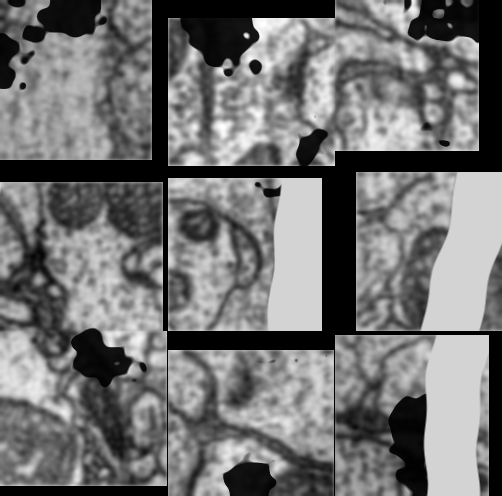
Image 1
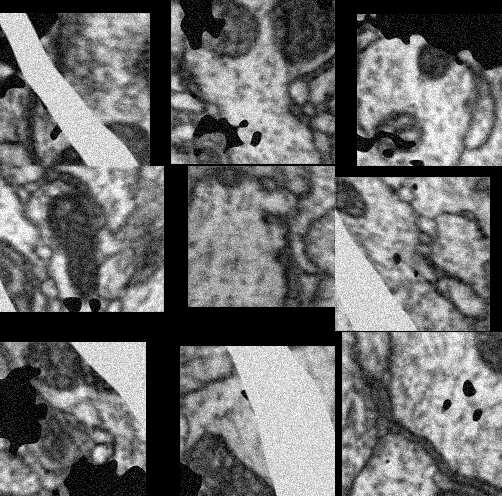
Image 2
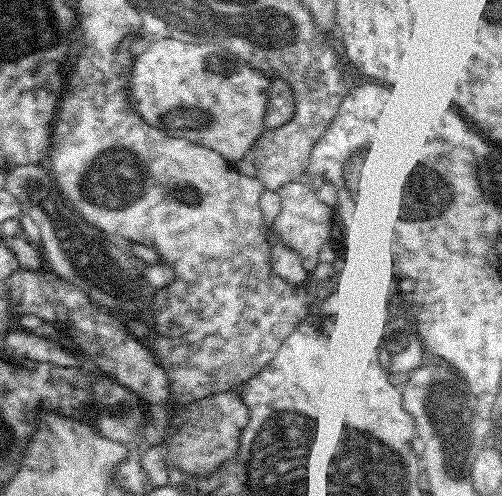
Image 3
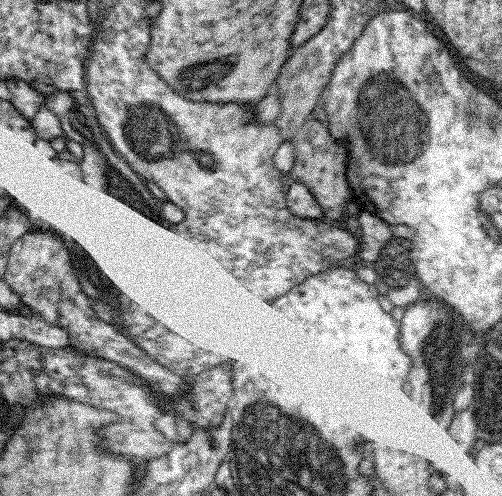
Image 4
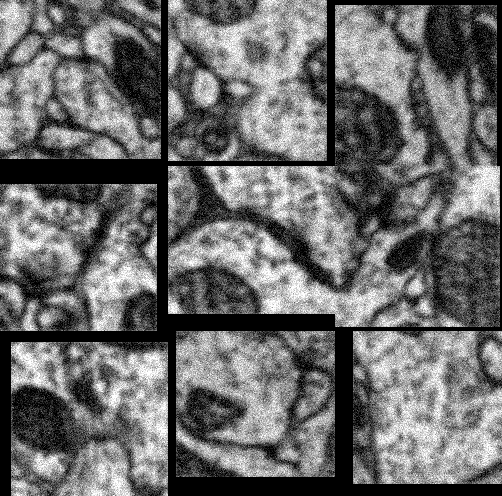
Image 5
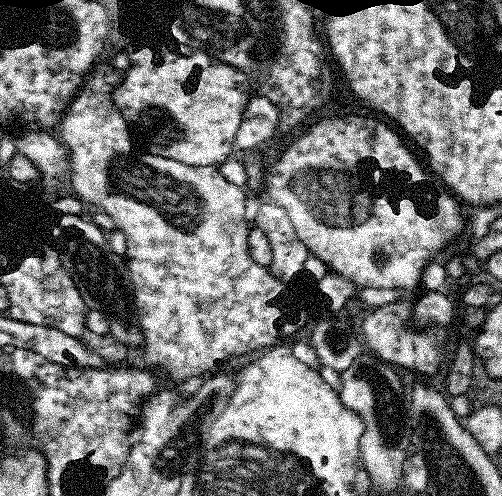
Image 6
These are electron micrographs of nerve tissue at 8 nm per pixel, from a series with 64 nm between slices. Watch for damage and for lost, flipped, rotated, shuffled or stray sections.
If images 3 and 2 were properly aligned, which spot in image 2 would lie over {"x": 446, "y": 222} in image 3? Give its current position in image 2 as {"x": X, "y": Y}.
{"x": 247, "y": 58}

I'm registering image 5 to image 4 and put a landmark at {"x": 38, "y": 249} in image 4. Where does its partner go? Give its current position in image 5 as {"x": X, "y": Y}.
{"x": 79, "y": 77}

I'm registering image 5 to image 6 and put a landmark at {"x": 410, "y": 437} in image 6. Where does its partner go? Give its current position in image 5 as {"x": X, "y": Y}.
{"x": 467, "y": 51}

